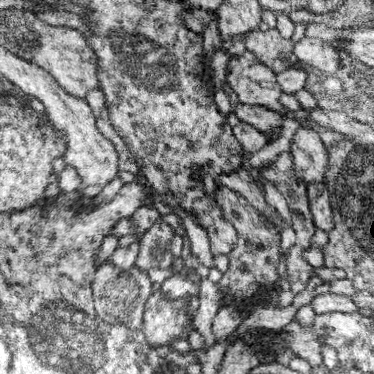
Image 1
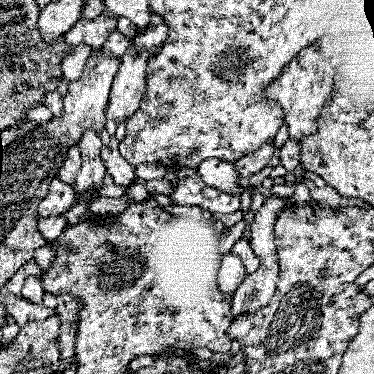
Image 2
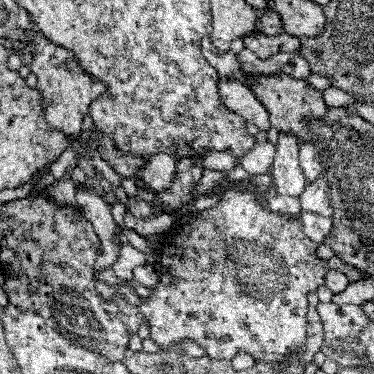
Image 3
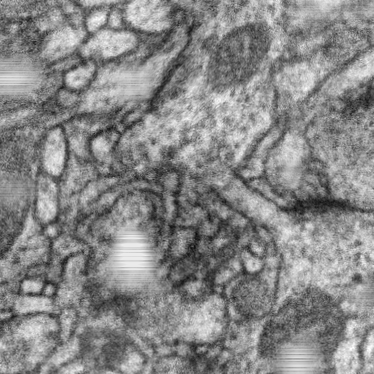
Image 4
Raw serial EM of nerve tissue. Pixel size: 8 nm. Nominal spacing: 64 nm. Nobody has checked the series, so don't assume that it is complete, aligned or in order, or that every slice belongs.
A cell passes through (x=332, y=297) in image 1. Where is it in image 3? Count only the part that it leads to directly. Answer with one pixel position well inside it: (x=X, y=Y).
(x=360, y=292)

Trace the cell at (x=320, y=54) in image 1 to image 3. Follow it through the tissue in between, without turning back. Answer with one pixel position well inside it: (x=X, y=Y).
(x=302, y=20)

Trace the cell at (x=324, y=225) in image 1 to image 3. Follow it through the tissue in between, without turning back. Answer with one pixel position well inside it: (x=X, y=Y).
(x=314, y=198)

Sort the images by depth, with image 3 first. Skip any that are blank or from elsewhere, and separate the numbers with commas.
3, 2, 4, 1

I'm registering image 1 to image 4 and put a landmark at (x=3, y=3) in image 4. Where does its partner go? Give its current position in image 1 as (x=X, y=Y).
(x=368, y=12)

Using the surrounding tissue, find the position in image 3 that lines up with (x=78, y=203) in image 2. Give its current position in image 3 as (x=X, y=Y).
(x=297, y=202)

